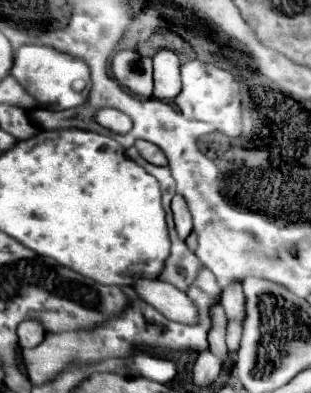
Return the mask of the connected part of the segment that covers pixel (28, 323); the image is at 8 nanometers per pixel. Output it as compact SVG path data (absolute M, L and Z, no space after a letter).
M24 320L22 324L18 324L18 344L22 348L38 346L44 340L44 334L46 330L38 320Z

